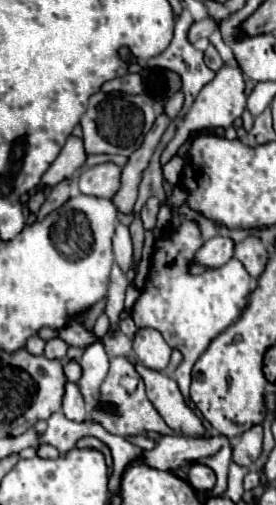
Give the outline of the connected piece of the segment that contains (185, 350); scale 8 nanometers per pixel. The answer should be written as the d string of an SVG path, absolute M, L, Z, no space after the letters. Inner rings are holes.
M182 221L178 233L166 233L156 241L152 255L150 277L140 293L138 301L132 307L132 319L136 327L154 327L162 333L164 341L178 349L184 355L184 361L178 365L174 379L188 401L190 371L196 359L208 349L210 341L218 337L226 327L236 323L242 311L248 307L248 297L254 291L256 281L246 273L244 265L232 257L224 267L214 271L202 271L200 275L190 275L188 267L192 265L194 253L202 245L198 225L192 221Z

